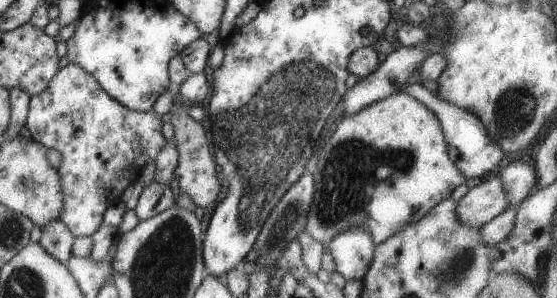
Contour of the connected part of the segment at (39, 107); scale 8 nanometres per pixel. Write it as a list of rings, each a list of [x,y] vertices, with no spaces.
[[[70,62],[54,74],[46,89],[29,99],[24,123],[29,137],[46,149],[56,149],[62,158],[57,169],[63,195],[59,219],[74,237],[92,235],[100,227],[105,209],[116,205],[122,191],[137,179],[143,166],[154,161],[166,143],[160,132],[162,124],[160,116],[153,109],[134,111],[113,100],[91,73]]]

